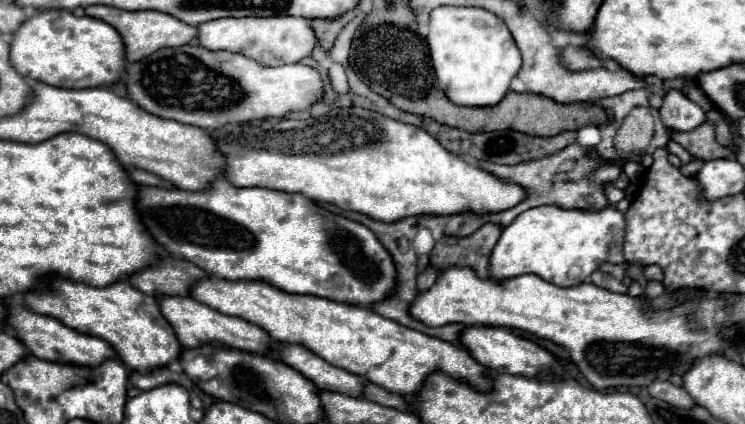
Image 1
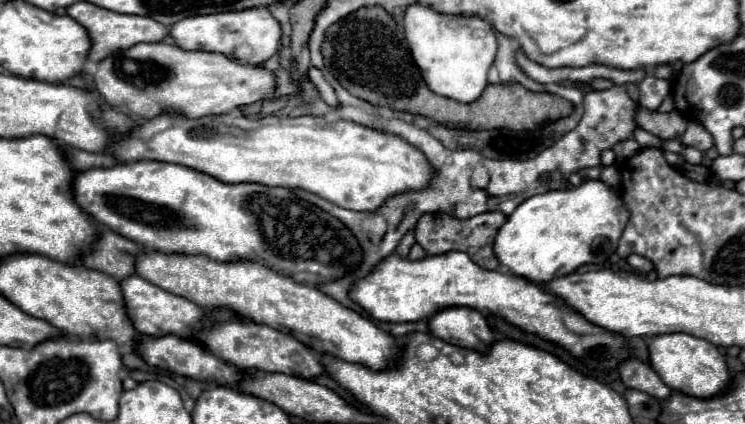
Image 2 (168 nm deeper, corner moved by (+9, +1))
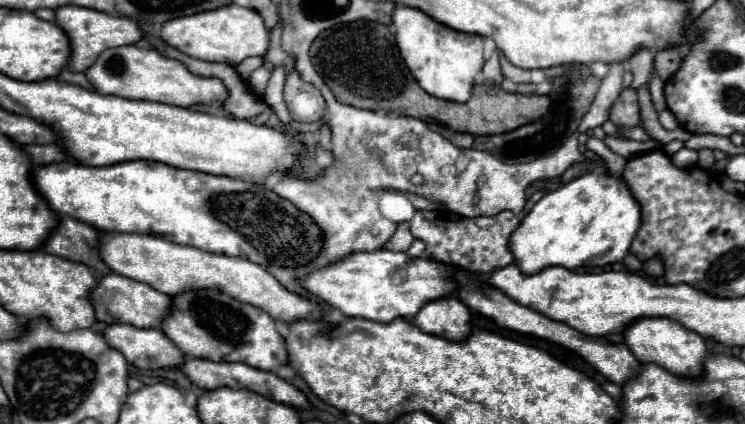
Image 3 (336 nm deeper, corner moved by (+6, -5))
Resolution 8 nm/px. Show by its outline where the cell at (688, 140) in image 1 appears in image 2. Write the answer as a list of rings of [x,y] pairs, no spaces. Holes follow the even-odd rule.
[[[638,108],[636,122],[640,128],[656,134],[662,140],[682,138],[688,126],[688,120],[678,110],[672,110],[670,114],[662,114],[662,112],[646,112],[646,108]]]

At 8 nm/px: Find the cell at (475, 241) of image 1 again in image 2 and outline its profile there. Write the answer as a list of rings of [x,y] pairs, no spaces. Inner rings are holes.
[[[484,212],[470,220],[458,220],[458,218],[452,218],[446,214],[426,214],[418,220],[414,236],[416,236],[416,242],[426,250],[428,256],[446,254],[450,250],[460,250],[460,252],[466,252],[480,268],[496,270],[498,260],[492,252],[492,244],[504,222],[506,222],[506,216],[500,212]]]

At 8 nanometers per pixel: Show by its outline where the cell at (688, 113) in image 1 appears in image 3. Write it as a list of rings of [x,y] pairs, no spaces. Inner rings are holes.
[[[639,48],[631,54],[631,58],[629,58],[629,70],[633,72],[631,88],[639,88],[649,82],[653,58],[655,58],[655,54],[649,48]]]

